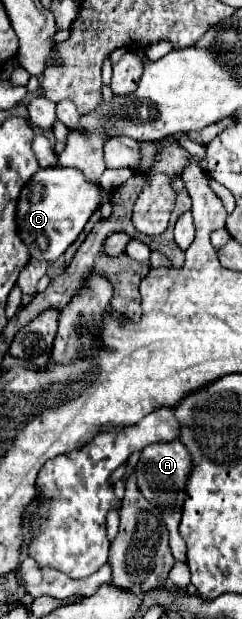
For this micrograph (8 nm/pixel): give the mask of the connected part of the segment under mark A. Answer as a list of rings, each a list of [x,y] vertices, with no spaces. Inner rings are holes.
[[[172,440],[172,442],[156,442],[152,446],[146,446],[142,450],[142,456],[140,456],[140,464],[142,468],[138,468],[138,486],[144,494],[144,498],[148,498],[148,502],[152,502],[164,522],[166,522],[166,528],[168,528],[168,534],[170,534],[170,548],[172,548],[172,556],[176,560],[186,560],[186,544],[184,544],[184,538],[180,538],[180,532],[178,532],[178,524],[180,524],[180,516],[182,516],[182,502],[184,502],[184,484],[186,484],[186,478],[190,474],[190,468],[192,468],[192,462],[188,458],[188,452],[186,448],[178,442],[178,440]]]

